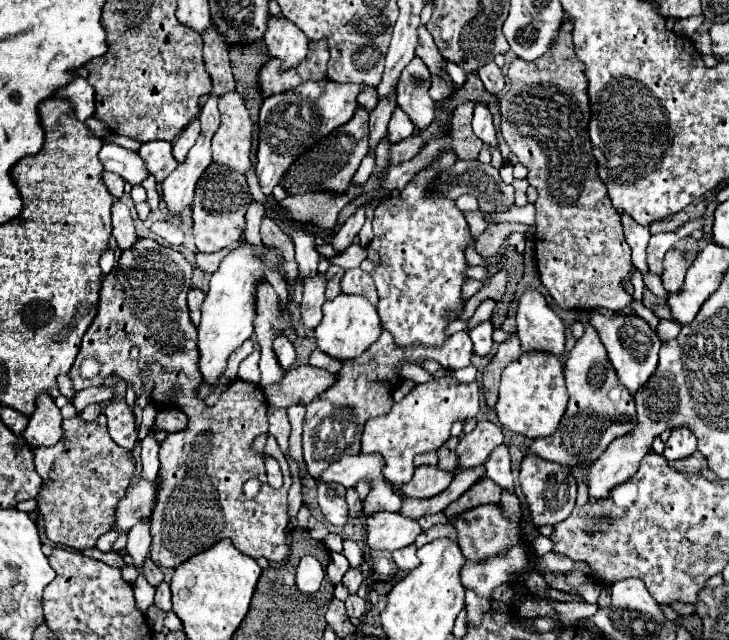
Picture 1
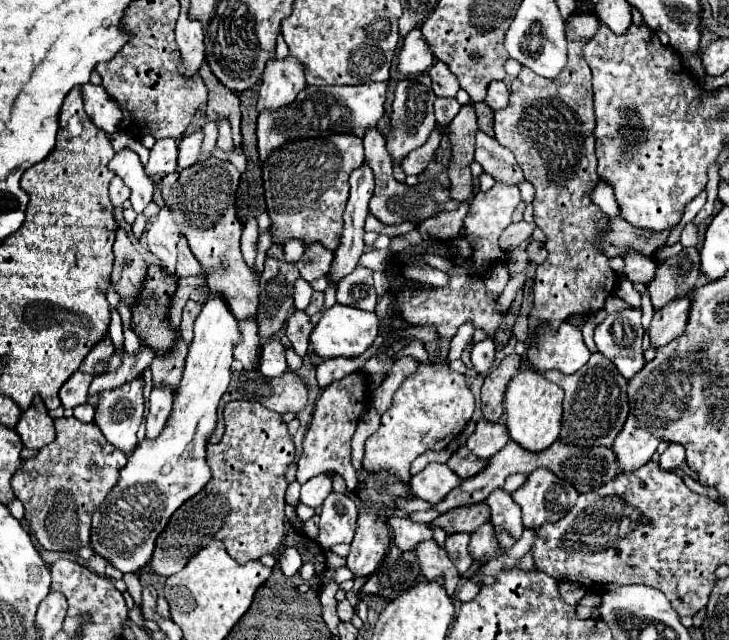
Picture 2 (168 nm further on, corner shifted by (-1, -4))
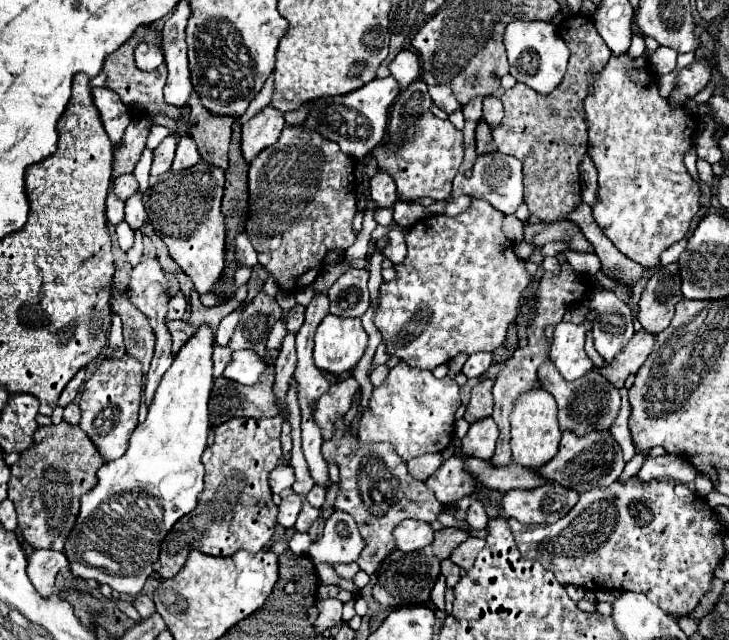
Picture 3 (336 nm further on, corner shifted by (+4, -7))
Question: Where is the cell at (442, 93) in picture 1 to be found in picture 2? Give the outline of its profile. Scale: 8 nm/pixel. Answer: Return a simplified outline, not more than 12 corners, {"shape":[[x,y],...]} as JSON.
{"shape":[[436,98],[438,124],[450,124],[458,114],[456,98]]}

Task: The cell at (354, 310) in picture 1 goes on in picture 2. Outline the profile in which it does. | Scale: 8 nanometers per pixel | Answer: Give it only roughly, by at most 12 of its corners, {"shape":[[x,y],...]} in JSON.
{"shape":[[334,304],[310,336],[324,360],[354,358],[378,334],[374,312]]}

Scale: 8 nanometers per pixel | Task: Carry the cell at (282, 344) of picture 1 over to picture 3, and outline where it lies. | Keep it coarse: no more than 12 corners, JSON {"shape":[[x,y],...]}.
{"shape":[[233,351],[223,377],[253,385],[267,363],[253,351]]}

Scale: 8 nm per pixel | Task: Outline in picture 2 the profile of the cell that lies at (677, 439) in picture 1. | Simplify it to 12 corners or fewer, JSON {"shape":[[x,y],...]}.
{"shape":[[678,442],[660,456],[664,470],[674,470],[686,462],[686,450]]}

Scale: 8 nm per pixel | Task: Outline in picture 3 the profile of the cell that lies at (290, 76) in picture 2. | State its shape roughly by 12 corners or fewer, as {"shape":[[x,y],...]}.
{"shape":[[265,107],[241,127],[251,163],[283,129],[283,113]]}

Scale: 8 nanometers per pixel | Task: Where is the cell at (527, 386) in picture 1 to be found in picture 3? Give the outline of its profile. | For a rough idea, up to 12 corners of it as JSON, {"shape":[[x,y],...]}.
{"shape":[[545,389],[517,399],[511,459],[529,469],[559,451],[557,403]]}

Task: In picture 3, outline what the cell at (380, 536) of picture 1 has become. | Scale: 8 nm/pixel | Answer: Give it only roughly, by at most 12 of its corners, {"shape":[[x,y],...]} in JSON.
{"shape":[[405,519],[393,531],[405,553],[433,543],[429,523]]}

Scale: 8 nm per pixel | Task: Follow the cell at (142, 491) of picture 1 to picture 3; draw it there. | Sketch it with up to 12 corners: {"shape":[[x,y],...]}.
{"shape":[[213,331],[81,497],[71,573],[139,595],[203,489]]}

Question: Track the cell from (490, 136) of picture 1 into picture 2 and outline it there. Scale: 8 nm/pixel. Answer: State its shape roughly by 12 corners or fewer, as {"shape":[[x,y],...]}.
{"shape":[[482,130],[476,162],[496,180],[524,180],[514,154]]}

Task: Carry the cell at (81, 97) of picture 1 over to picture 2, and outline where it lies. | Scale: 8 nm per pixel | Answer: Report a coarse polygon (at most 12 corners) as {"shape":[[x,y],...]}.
{"shape":[[84,84],[86,114],[108,134],[120,130],[118,102]]}

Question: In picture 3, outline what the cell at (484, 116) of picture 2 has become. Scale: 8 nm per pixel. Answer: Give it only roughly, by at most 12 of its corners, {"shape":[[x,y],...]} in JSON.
{"shape":[[485,121],[477,127],[477,153],[493,153],[497,147]]}

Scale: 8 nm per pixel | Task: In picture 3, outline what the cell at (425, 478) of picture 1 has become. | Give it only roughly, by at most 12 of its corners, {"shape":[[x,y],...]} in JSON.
{"shape":[[461,457],[447,459],[425,483],[445,505],[477,489]]}

